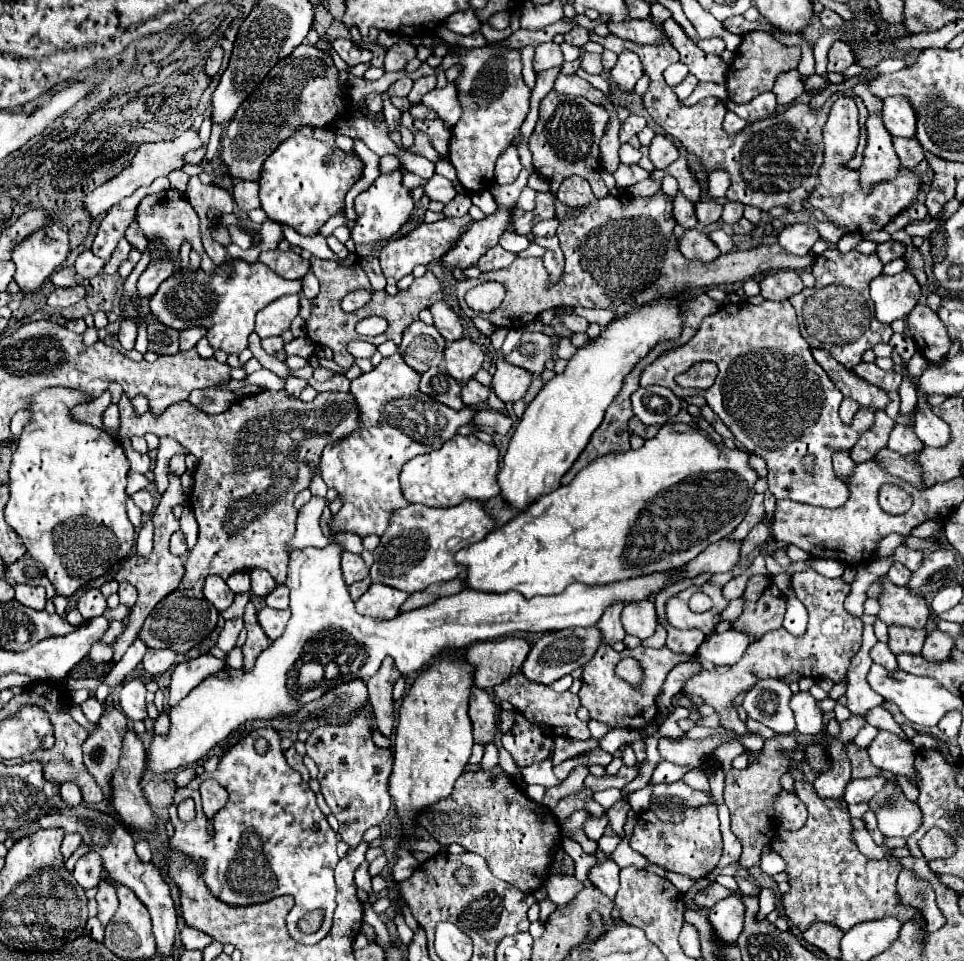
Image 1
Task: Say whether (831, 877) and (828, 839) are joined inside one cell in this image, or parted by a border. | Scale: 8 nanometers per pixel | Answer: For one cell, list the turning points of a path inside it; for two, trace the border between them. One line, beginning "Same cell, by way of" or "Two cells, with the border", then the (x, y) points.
Same cell, by way of (828, 858)

